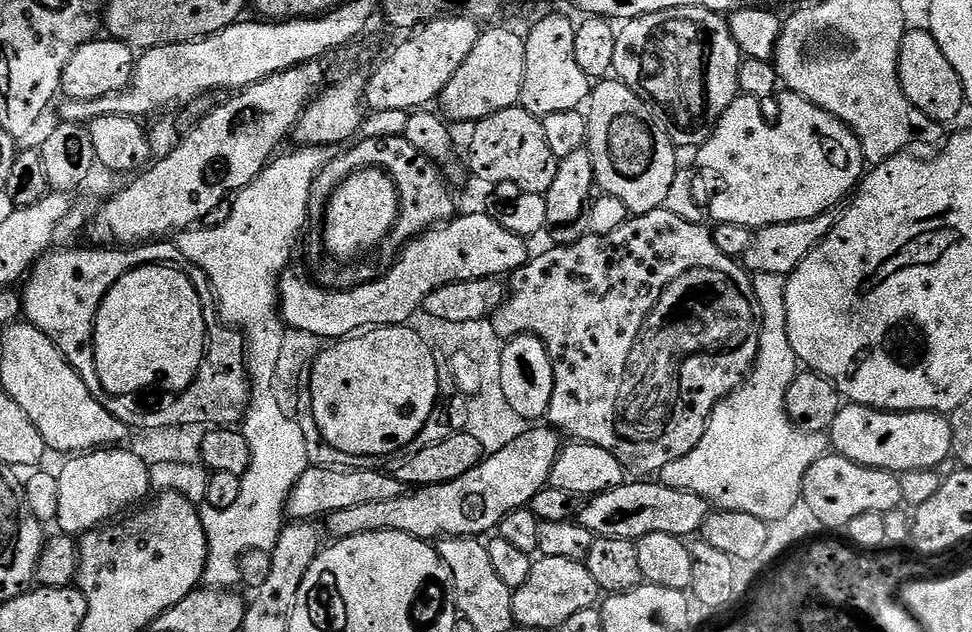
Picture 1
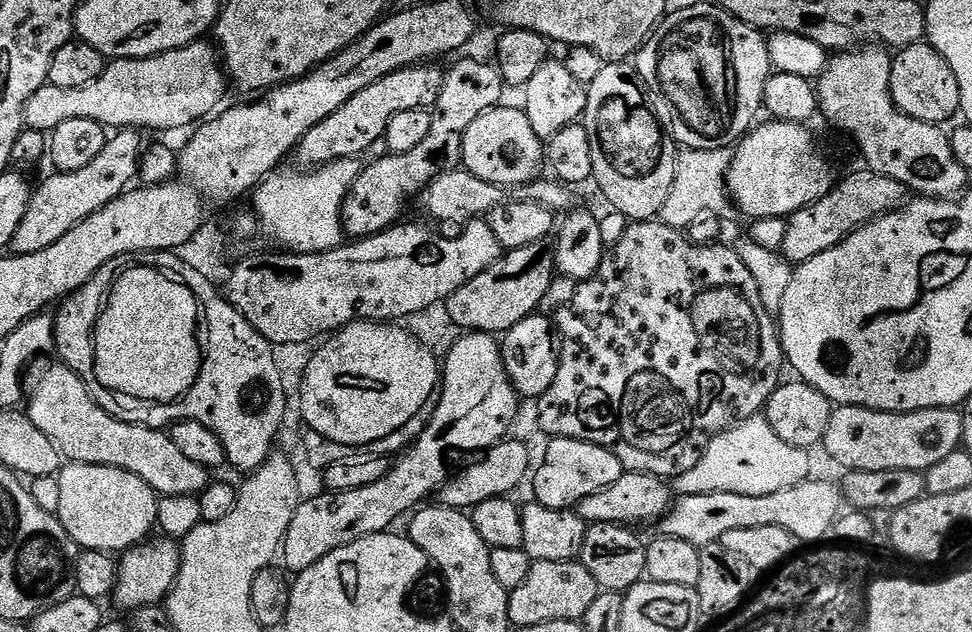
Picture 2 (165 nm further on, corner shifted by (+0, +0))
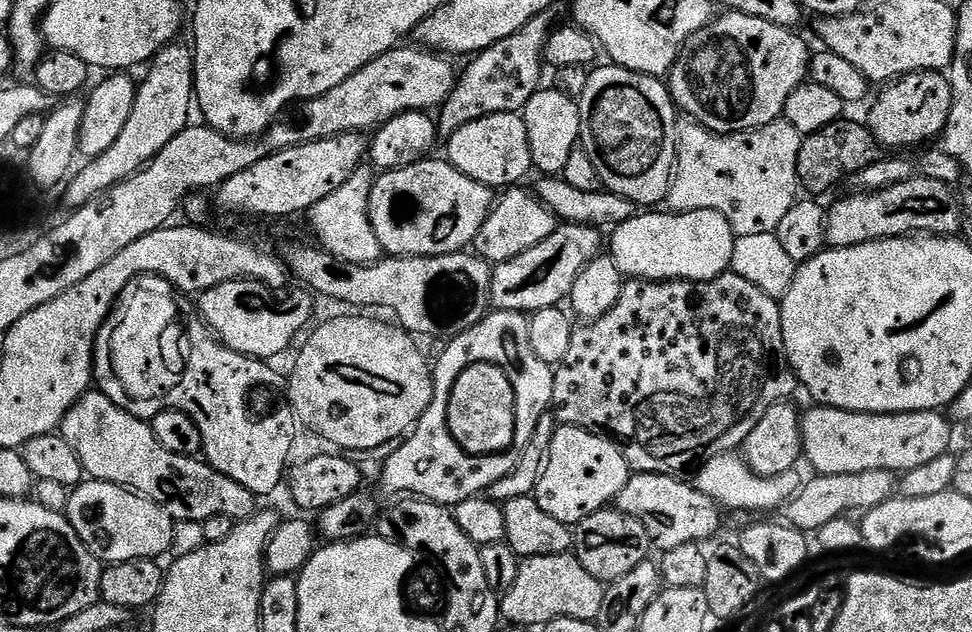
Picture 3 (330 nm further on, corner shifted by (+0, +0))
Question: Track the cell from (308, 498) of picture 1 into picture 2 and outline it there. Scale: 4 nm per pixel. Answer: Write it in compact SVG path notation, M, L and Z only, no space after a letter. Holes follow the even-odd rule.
M505 438L500 443L487 449L473 464L468 464L460 473L445 480L438 493L439 503L446 508L471 510L482 502L490 502L490 498L499 496L511 497L512 491L520 483L529 479L534 465L528 445L515 438Z

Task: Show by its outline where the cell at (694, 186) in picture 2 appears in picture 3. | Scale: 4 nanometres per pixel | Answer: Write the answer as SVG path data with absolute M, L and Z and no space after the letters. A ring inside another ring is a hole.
M680 118L676 121L676 167L668 188L667 207L676 214L690 214L694 210L714 210L730 222L733 237L746 234L770 234L778 222L798 199L796 167L802 141L801 134L783 118L749 132L712 132L696 120Z

